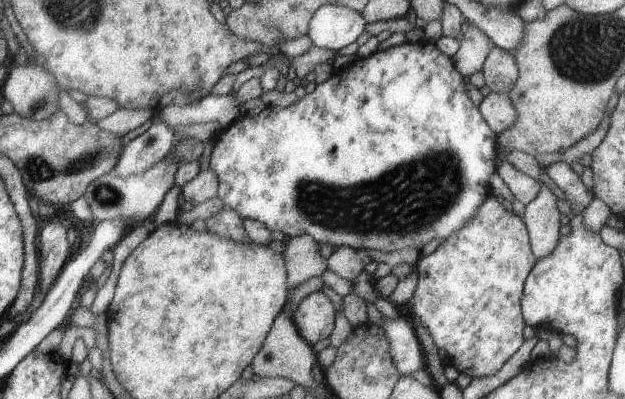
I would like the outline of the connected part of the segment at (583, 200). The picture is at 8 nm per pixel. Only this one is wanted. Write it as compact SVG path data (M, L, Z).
M563 161L551 163L544 169L545 174L553 179L555 185L558 185L565 192L565 201L572 207L574 215L583 211L592 200L592 197L589 195L587 187L583 184L581 176Z

